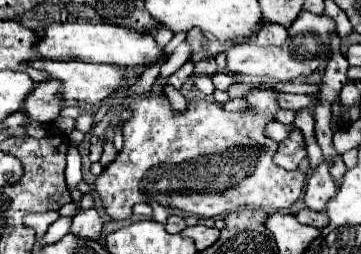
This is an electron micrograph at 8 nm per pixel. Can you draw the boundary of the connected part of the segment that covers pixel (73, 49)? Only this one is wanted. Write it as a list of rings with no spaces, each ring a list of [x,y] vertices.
[[[64,22],[48,26],[44,30],[44,38],[40,38],[36,44],[36,50],[48,60],[80,60],[118,66],[152,66],[164,56],[164,48],[160,48],[148,32],[142,34],[130,28],[88,22]]]

